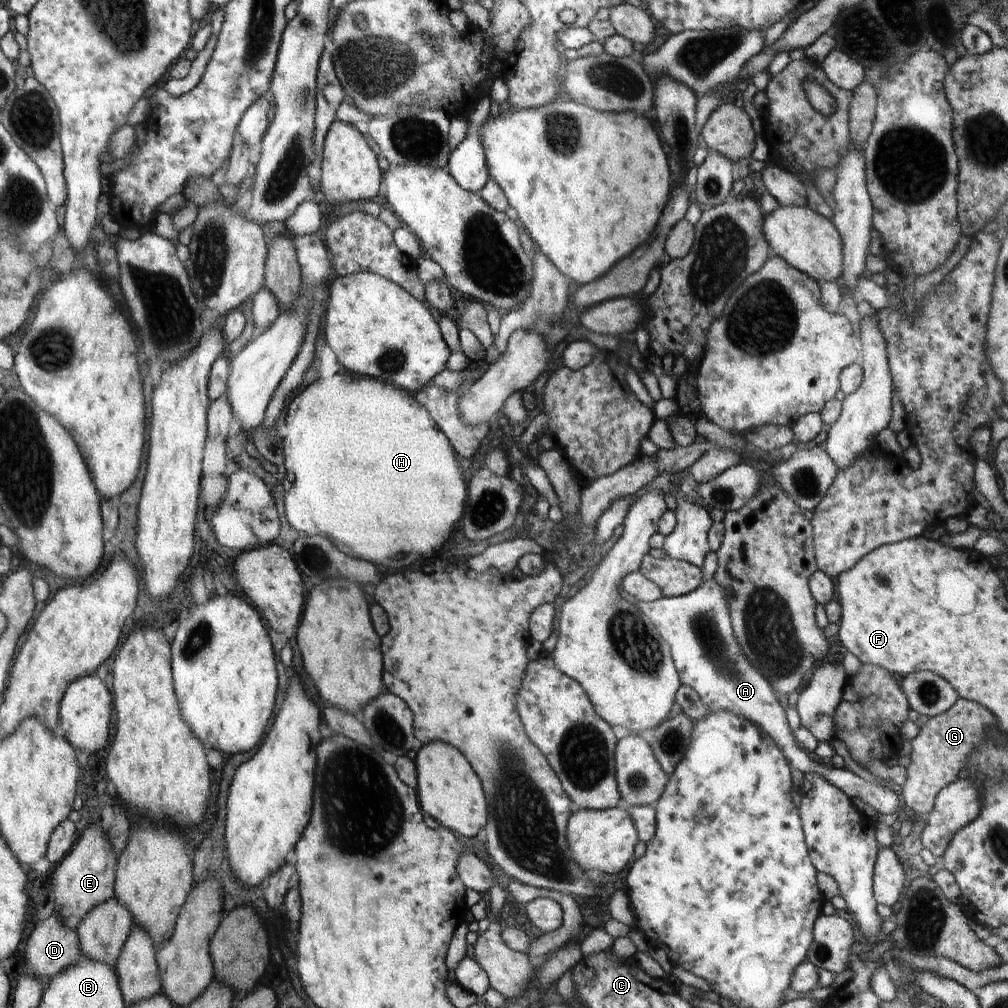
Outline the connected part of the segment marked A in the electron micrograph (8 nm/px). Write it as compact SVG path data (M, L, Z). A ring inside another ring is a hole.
M714 577L704 581L690 594L679 597L662 596L652 602L637 601L635 605L669 644L681 684L688 684L696 690L708 713L726 711L745 718L768 735L777 744L787 762L800 772L824 777L851 799L858 796L877 815L886 816L897 812L902 819L907 815L914 821L916 813L910 811L906 805L901 811L896 811L900 808L900 802L893 791L875 782L867 782L837 762L824 764L798 746L793 728L788 724L785 715L785 704L778 700L772 685L754 668L736 640L727 596Z

